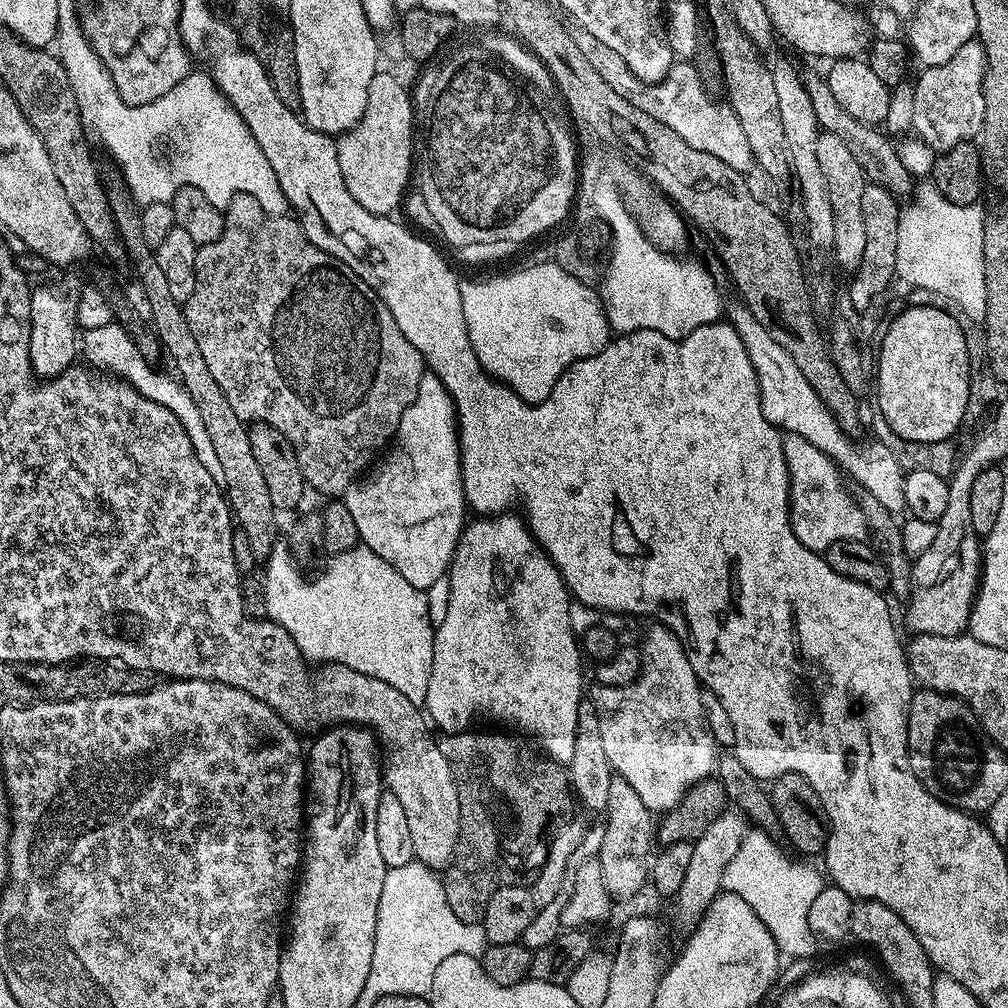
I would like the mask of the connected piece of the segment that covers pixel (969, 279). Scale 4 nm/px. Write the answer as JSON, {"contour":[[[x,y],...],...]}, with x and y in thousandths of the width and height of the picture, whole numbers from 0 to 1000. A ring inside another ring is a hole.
{"contour":[[[924,182],[913,184],[904,191],[902,202],[898,201],[893,211],[889,273],[905,286],[914,286],[941,298],[937,300],[953,314],[975,322],[979,310],[975,263],[977,207],[972,207],[971,201],[950,204],[939,198]]]}

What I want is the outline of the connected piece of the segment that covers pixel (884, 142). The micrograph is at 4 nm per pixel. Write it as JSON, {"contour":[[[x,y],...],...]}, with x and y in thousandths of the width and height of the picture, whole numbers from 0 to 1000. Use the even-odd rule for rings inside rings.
{"contour":[[[806,75],[801,76],[800,82],[804,101],[808,104],[808,114],[812,117],[814,128],[835,137],[835,141],[839,141],[839,146],[843,148],[843,153],[847,153],[851,165],[855,165],[858,180],[883,188],[890,196],[900,195],[906,189],[907,176],[898,165],[895,165],[890,144],[872,126],[856,123],[843,117],[843,113],[839,113],[839,109],[835,109],[834,103],[828,99],[820,78],[813,76],[813,79],[812,76]]]}

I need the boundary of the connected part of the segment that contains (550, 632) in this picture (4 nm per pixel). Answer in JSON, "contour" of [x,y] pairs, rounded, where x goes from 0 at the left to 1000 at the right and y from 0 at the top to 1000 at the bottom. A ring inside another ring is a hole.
{"contour":[[[493,510],[487,514],[472,514],[465,519],[456,529],[456,539],[452,542],[452,548],[448,551],[446,564],[448,588],[445,593],[445,601],[442,613],[438,619],[432,620],[433,636],[431,637],[431,661],[427,661],[427,681],[423,685],[423,710],[426,715],[433,714],[432,721],[447,728],[465,721],[464,714],[472,714],[475,710],[485,710],[488,714],[497,714],[500,718],[509,718],[517,722],[524,730],[529,730],[542,747],[543,753],[563,756],[567,752],[567,731],[573,728],[573,700],[577,693],[575,688],[575,655],[577,656],[577,643],[569,634],[569,628],[565,621],[564,596],[560,595],[562,584],[560,575],[552,566],[550,558],[536,541],[528,535],[528,525],[523,523],[519,515],[511,516],[508,510]]]}

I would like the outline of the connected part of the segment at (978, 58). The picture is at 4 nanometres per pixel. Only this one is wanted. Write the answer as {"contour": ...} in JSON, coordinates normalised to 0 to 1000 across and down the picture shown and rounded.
{"contour":[[[971,39],[958,42],[958,46],[954,46],[954,50],[946,54],[946,58],[942,58],[942,62],[917,67],[914,72],[906,82],[906,132],[931,153],[948,144],[965,140],[973,132],[978,117],[978,54]]]}

